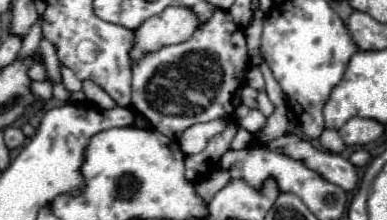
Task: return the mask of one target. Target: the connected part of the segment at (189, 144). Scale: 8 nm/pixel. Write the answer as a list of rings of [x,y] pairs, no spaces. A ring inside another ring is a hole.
[[[222,116],[218,120],[212,120],[212,122],[206,122],[206,124],[194,124],[190,126],[182,138],[180,138],[180,148],[184,154],[198,154],[206,148],[208,140],[216,134],[220,134],[228,124],[232,122],[230,116]]]

